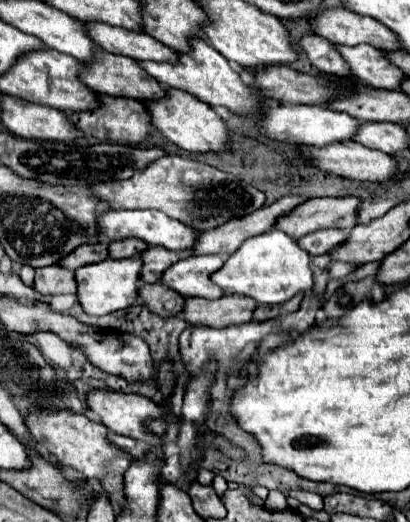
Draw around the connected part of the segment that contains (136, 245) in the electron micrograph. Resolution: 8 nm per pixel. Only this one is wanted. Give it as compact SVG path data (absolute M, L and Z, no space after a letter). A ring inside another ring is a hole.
M125 238L125 240L113 240L109 244L111 258L131 258L145 252L149 246L139 238Z

